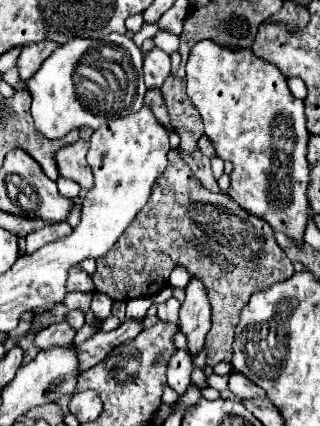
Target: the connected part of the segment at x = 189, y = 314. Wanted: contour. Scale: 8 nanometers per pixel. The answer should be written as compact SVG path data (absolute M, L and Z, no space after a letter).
M192 278L186 286L186 300L180 308L180 330L188 336L188 350L194 356L204 346L204 338L210 330L212 306L208 302L208 292L200 278Z

